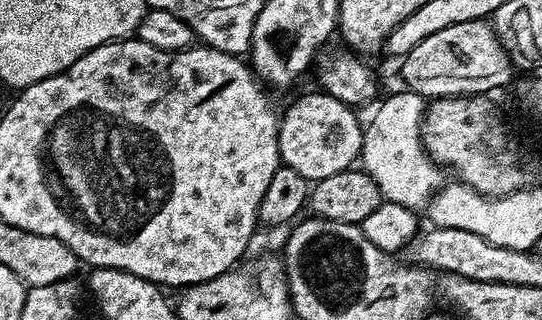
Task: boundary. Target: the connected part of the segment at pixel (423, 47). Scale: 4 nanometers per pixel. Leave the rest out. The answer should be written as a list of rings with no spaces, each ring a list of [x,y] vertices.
[[[479,18],[466,20],[466,24],[450,24],[450,28],[441,28],[434,36],[426,36],[422,44],[414,44],[408,54],[403,55],[400,66],[400,78],[405,87],[418,93],[425,100],[438,98],[467,98],[469,96],[488,96],[491,90],[500,90],[512,78],[514,67],[504,45],[498,40],[491,21]]]

